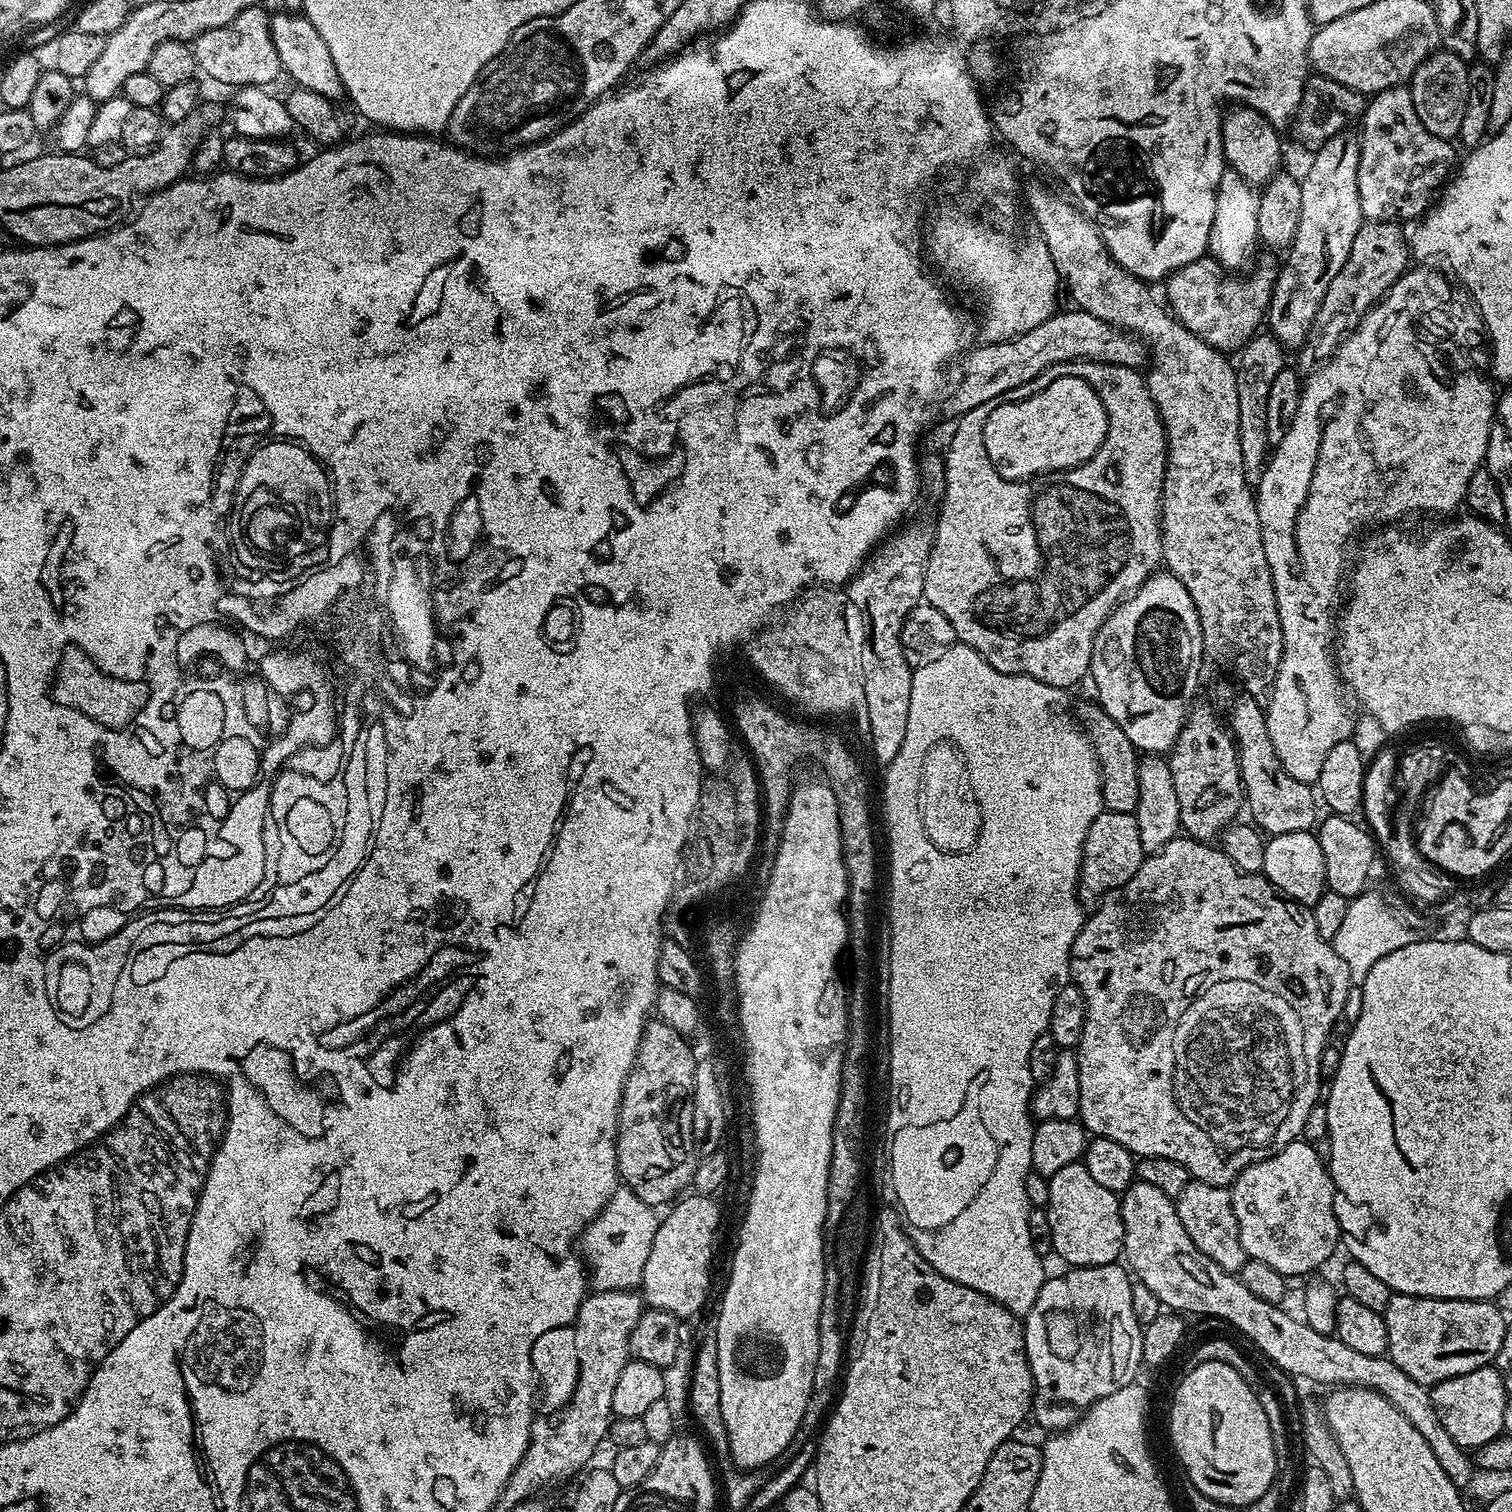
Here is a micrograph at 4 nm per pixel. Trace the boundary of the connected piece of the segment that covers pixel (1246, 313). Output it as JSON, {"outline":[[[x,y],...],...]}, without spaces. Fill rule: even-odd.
{"outline":[[[1201,258],[1182,266],[1166,280],[1171,315],[1195,336],[1202,337],[1211,348],[1225,354],[1239,353],[1257,335],[1259,328],[1256,327],[1265,323],[1272,288],[1276,284],[1277,265],[1262,260],[1247,273],[1248,280],[1229,274],[1211,258]]]}

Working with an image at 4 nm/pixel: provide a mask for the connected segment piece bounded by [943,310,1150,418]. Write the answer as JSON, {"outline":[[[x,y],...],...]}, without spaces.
{"outline":[[[1057,311],[1055,316],[1034,326],[1034,330],[1024,332],[1013,341],[984,342],[981,343],[981,348],[974,349],[972,353],[969,351],[963,357],[964,369],[960,372],[956,389],[949,394],[948,401],[947,396],[943,401],[945,410],[952,418],[964,416],[974,410],[974,406],[982,406],[991,400],[999,401],[1006,394],[1006,390],[1014,390],[1014,386],[1022,386],[1022,382],[1038,378],[1042,370],[1053,368],[1056,364],[1093,360],[1099,364],[1117,364],[1140,370],[1149,363],[1148,345],[1140,337],[1124,331],[1123,328],[1110,326],[1102,322],[1102,318],[1094,318],[1094,314],[1089,312],[1071,311]]]}

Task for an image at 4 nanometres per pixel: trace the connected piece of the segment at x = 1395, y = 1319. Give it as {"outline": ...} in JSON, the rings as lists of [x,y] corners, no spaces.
{"outline":[[[1393,1294],[1382,1313],[1388,1335],[1387,1355],[1410,1378],[1420,1384],[1431,1386],[1458,1374],[1470,1374],[1470,1370],[1487,1368],[1495,1361],[1502,1346],[1502,1338],[1509,1325],[1505,1313],[1495,1303],[1486,1300],[1439,1300],[1425,1296],[1402,1296]]]}

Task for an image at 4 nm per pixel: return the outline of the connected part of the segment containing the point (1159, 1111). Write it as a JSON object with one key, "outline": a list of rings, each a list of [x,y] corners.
{"outline":[[[1184,834],[1177,836],[1175,840],[1166,842],[1166,846],[1162,846],[1162,850],[1145,855],[1142,866],[1138,866],[1138,874],[1134,874],[1134,878],[1130,878],[1130,882],[1126,882],[1126,886],[1109,892],[1099,901],[1099,904],[1100,909],[1093,916],[1091,913],[1085,919],[1078,938],[1074,938],[1072,975],[1070,977],[1071,983],[1075,984],[1078,990],[1082,990],[1082,998],[1086,998],[1086,1026],[1082,1026],[1082,1038],[1074,1049],[1078,1058],[1078,1098],[1080,1099],[1078,1119],[1085,1129],[1092,1136],[1110,1138],[1114,1142],[1118,1142],[1118,1146],[1126,1146],[1126,1150],[1130,1150],[1132,1155],[1137,1158],[1142,1156],[1170,1158],[1170,1162],[1178,1162],[1182,1166],[1186,1166],[1192,1180],[1201,1180],[1210,1186],[1219,1188],[1225,1187],[1229,1182],[1235,1180],[1236,1174],[1246,1166],[1276,1156],[1290,1142],[1301,1139],[1301,1132],[1306,1126],[1306,1118],[1309,1117],[1310,1110],[1318,1105],[1322,1096],[1322,1088],[1320,1092],[1320,1059],[1324,1056],[1324,1043],[1327,1042],[1328,1035],[1331,1034],[1332,1027],[1336,1024],[1336,1019],[1343,1014],[1344,1007],[1348,1004],[1348,991],[1353,991],[1354,988],[1346,962],[1342,962],[1336,951],[1332,949],[1331,943],[1324,940],[1322,934],[1318,934],[1318,926],[1314,926],[1312,909],[1305,908],[1303,904],[1295,904],[1293,900],[1285,899],[1262,874],[1239,872],[1234,866],[1234,862],[1230,862],[1230,858],[1226,858],[1226,854],[1219,847],[1202,840],[1193,840]]]}

